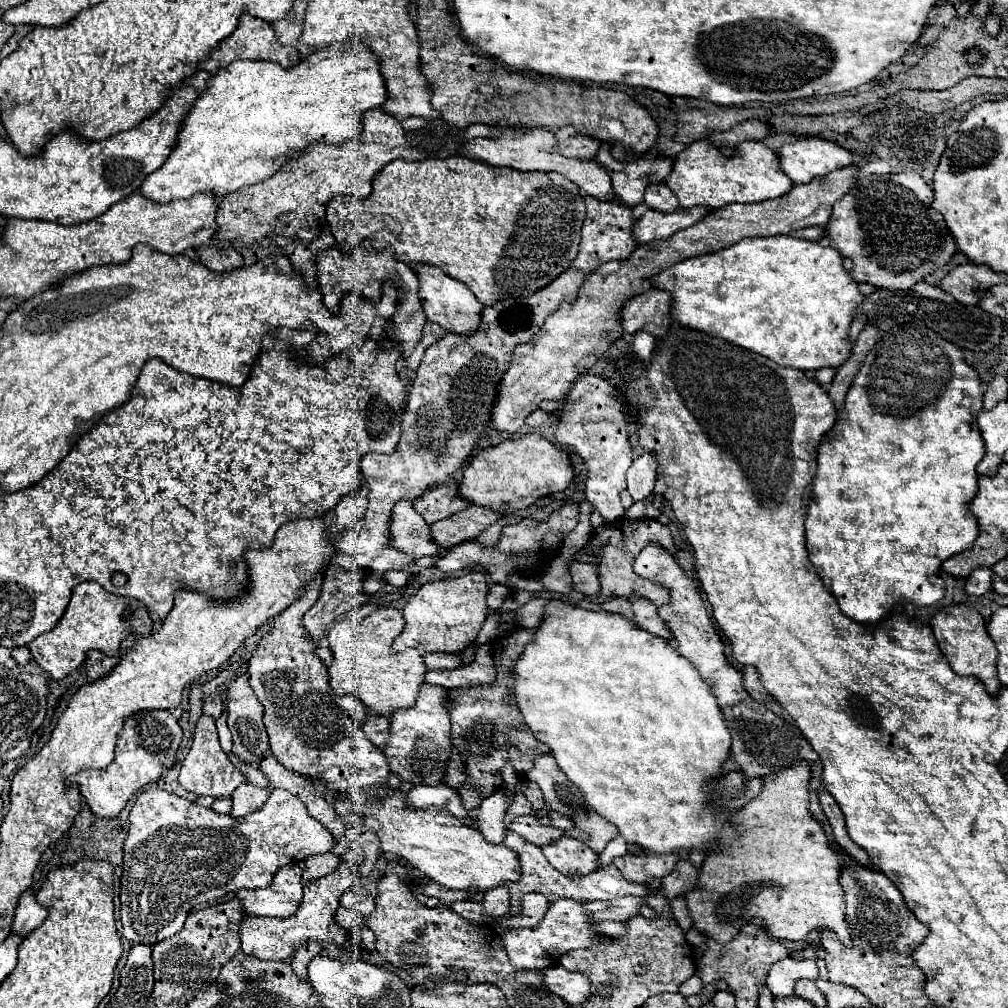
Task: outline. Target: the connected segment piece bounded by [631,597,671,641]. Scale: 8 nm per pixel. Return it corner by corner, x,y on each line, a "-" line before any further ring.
635,597
631,601
631,605
633,605
639,627
643,627
645,631
649,631
649,633
653,633
653,635
657,635
657,637
661,637
665,641
671,641
671,631
663,623
663,619
657,615
657,607
653,603
649,603
647,599

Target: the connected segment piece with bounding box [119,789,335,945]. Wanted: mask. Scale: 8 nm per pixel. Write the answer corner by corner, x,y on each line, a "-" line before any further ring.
147,789
137,797
129,813
129,833
123,847
125,857
121,877
121,935
131,943
143,945
153,945
155,941
159,943
167,937
173,937
183,927
195,905
215,901
219,895
235,893
239,889
267,887
271,885
271,879
279,867
299,863
309,855
327,853
333,849
333,843
335,841
331,833
307,813
299,799
293,799
293,795
283,789
273,789
267,803
259,811
241,819
219,815
209,807
201,807
189,799
161,789

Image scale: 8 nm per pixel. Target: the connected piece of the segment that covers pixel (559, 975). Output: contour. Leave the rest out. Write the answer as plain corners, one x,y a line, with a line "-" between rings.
561,965
547,967
541,971
543,973
543,985
561,997
567,1003
583,1003
589,997
589,979
581,973
571,973
565,971

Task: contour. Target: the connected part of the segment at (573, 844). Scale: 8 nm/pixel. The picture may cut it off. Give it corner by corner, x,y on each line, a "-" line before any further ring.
561,837
557,843
545,845
543,847
543,855
563,875
585,875
585,873
593,873
597,869
597,857
599,857
595,851
591,851
587,845
579,843
573,837

